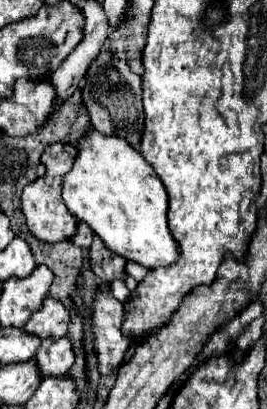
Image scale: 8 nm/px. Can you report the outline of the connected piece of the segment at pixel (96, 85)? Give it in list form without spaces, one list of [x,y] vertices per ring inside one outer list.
[[[103,50],[89,66],[85,80],[81,82],[81,94],[83,94],[83,104],[91,116],[91,124],[97,132],[105,136],[117,134],[129,140],[129,144],[135,150],[139,150],[141,146],[139,142],[145,130],[145,112],[141,104],[141,76],[133,74],[127,62],[117,60],[113,52]]]

